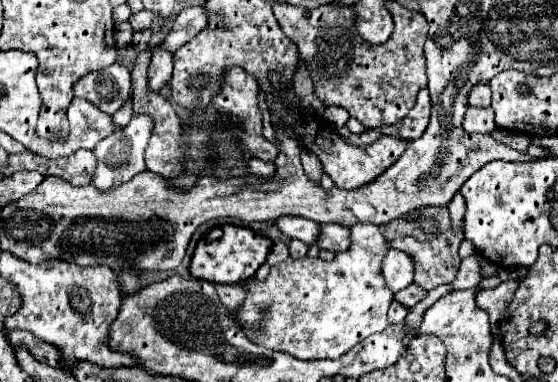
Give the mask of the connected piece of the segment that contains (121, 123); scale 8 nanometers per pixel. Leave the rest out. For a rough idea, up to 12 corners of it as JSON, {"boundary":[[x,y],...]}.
{"boundary":[[132,95],[126,105],[114,113],[116,130],[122,130],[132,118]]}

